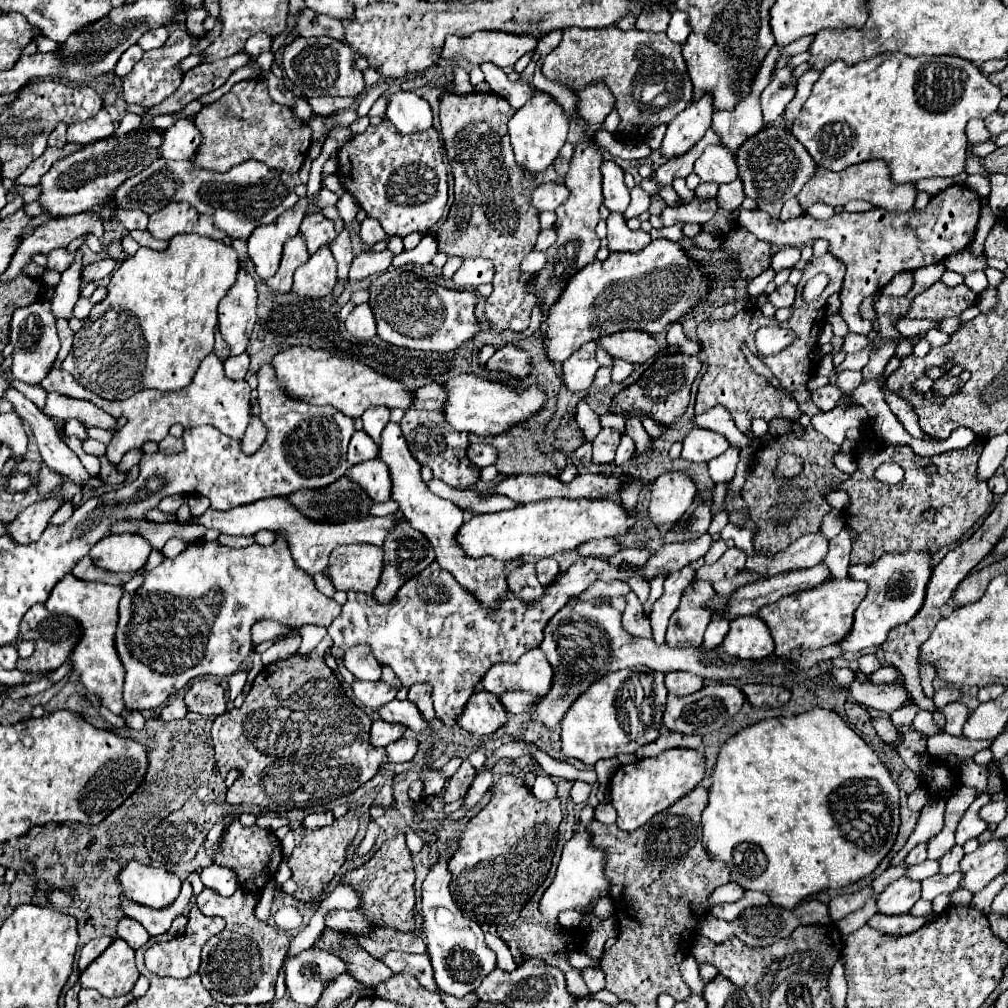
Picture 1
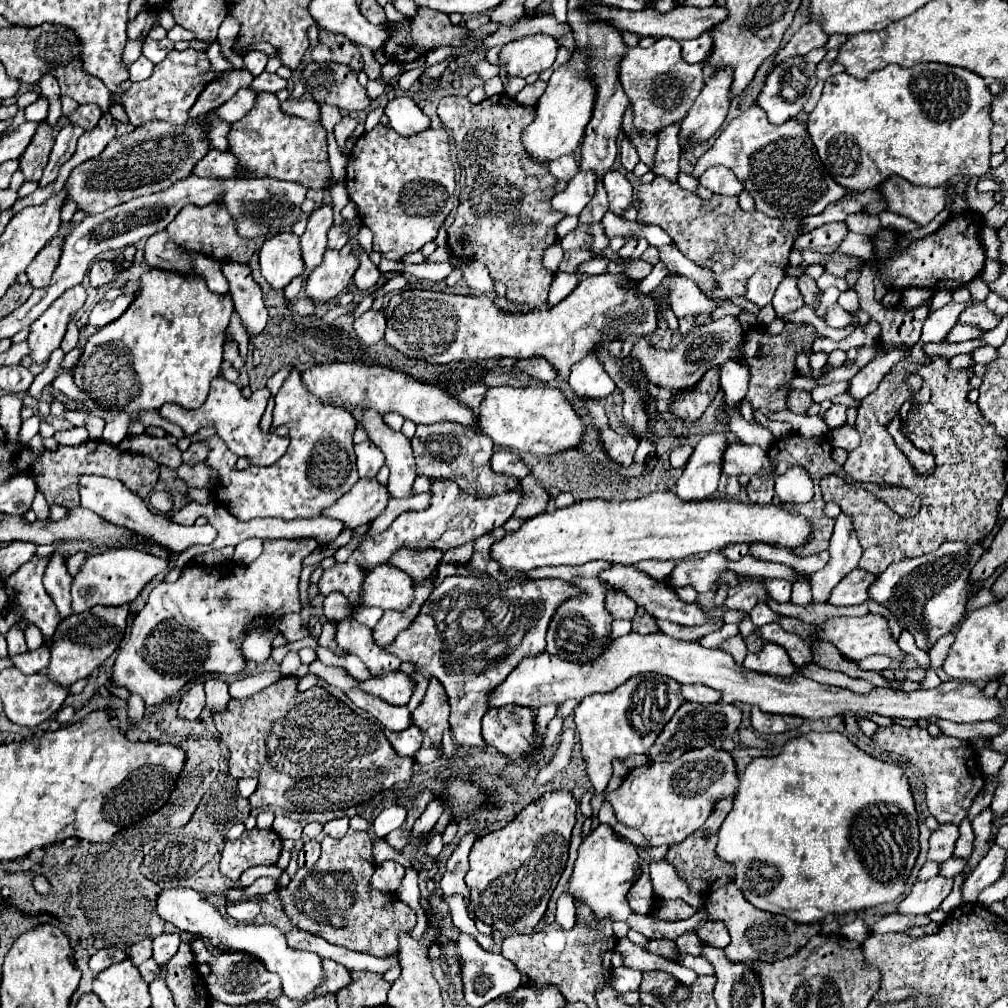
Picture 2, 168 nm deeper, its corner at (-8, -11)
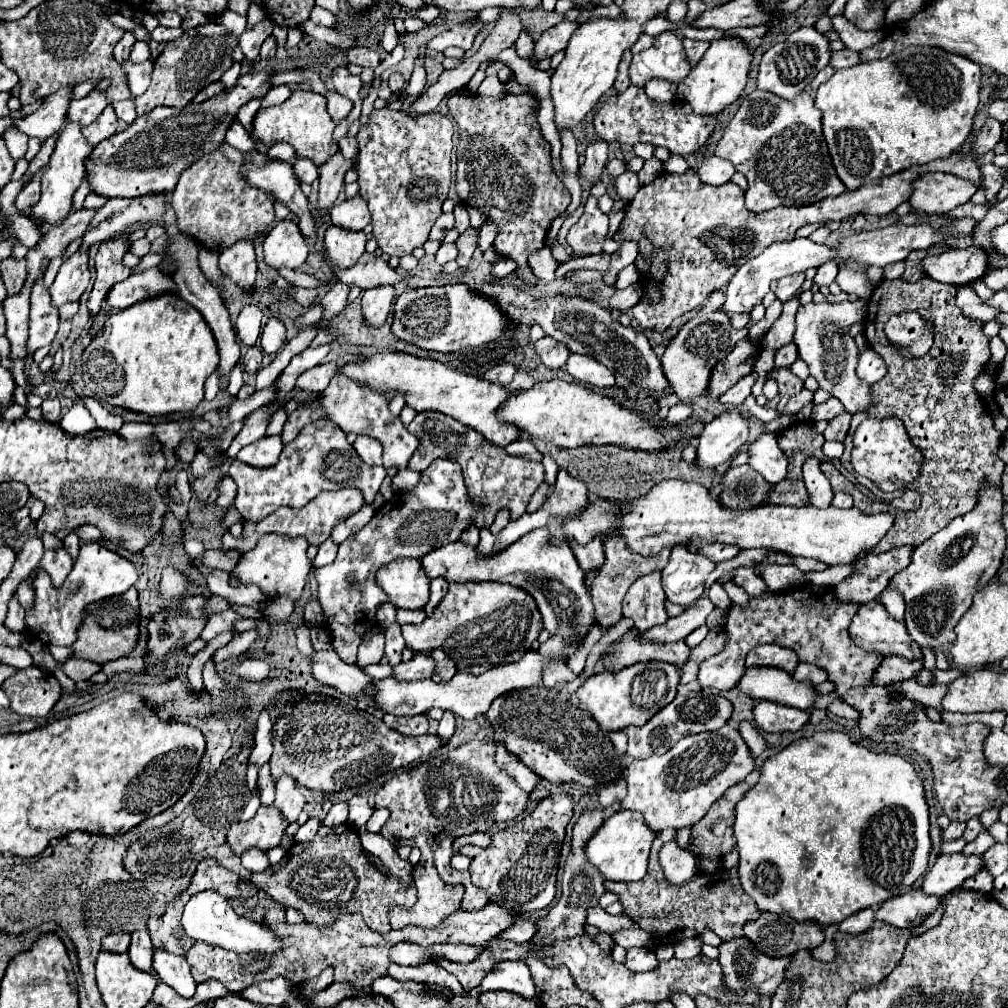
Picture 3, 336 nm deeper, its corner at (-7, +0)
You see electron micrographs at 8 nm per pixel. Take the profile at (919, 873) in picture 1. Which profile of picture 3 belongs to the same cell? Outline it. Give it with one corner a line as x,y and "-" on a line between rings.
982,831
974,841
966,843
966,847
962,849
962,853
968,853
968,855
982,855
990,845
994,845
994,839
990,837
988,831

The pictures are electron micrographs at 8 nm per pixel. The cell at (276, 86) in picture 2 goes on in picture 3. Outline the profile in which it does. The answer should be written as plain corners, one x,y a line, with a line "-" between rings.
273,35
268,37
261,46
259,55
260,59
270,60
267,58
275,56
276,47
277,47
276,38

